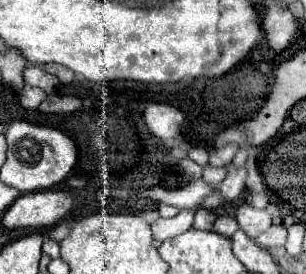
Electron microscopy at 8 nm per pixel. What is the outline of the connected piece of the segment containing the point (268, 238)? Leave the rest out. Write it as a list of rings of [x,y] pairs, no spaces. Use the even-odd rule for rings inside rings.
[[[284,225],[271,226],[268,231],[256,238],[256,242],[264,247],[284,246],[287,238],[287,228]]]

